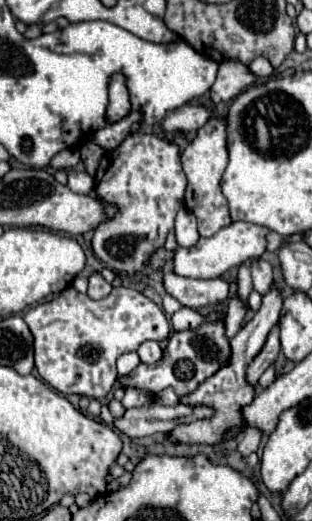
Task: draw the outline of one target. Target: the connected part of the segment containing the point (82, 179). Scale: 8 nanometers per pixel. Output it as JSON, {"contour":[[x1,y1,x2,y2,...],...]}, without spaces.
{"contour":[[72,169,72,171,68,171,68,187,70,187,74,193,86,195,86,193,92,193,92,189,94,189,94,179,92,179,88,173,84,173,84,171]]}

